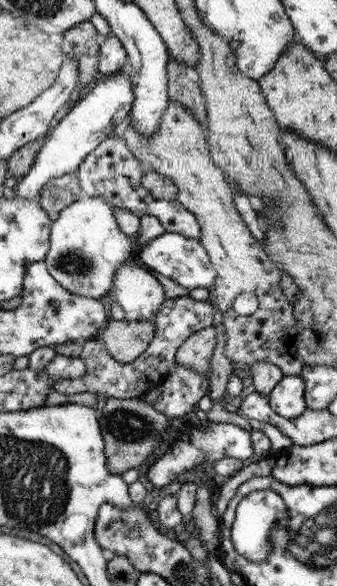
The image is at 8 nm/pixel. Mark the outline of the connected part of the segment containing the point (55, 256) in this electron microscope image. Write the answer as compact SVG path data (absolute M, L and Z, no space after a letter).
M86 196L73 201L59 212L57 220L52 222L51 246L44 259L52 277L72 294L84 295L86 298L103 298L112 289L112 282L116 278L116 270L135 258L134 238L129 238L120 230L113 206L101 196Z

